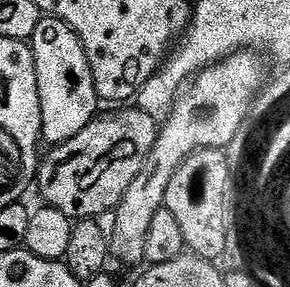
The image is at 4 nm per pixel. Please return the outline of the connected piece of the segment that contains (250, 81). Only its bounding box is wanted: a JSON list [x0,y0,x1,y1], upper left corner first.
[110,49,265,267]

